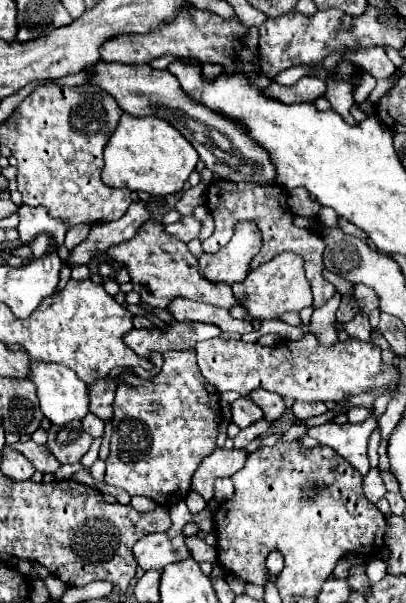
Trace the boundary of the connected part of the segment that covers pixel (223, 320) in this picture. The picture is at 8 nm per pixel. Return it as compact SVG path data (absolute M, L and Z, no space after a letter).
M187 298L171 300L171 304L167 306L167 312L177 322L209 322L209 324L219 326L223 332L245 334L245 332L253 330L249 320L235 320L235 318L231 318L229 310L215 308L213 304L195 302L195 300L187 300Z

